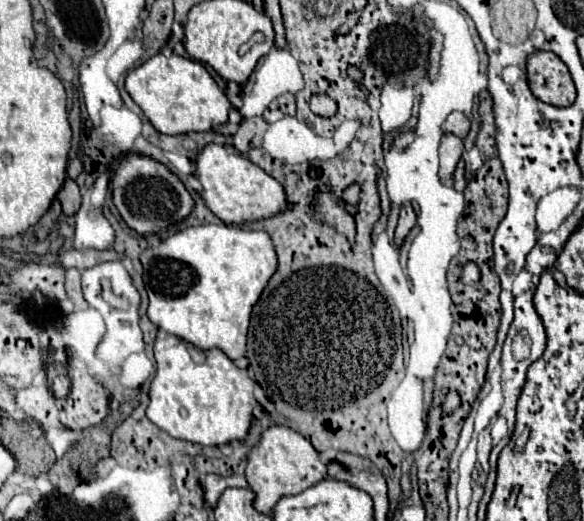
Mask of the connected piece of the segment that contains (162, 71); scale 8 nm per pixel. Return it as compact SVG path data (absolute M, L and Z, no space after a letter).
M155 54L141 66L129 70L125 90L133 102L143 110L149 122L163 134L189 134L217 130L219 124L227 122L231 110L229 100L219 90L211 74L197 60L189 60L177 54L165 56Z

